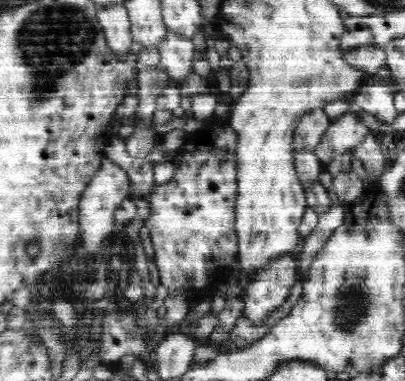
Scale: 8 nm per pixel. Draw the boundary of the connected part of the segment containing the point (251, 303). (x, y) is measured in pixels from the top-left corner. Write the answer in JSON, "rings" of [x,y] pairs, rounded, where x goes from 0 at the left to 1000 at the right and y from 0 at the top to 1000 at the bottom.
{"rings":[[[701,669],[637,714],[612,745],[612,766],[602,780],[602,829],[625,850],[647,850],[662,840],[662,827],[701,798],[736,740],[731,706],[731,672]]]}

